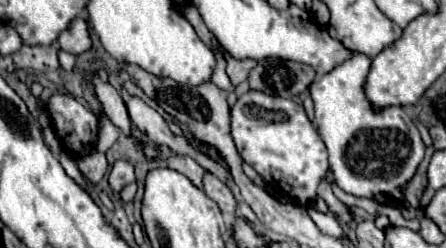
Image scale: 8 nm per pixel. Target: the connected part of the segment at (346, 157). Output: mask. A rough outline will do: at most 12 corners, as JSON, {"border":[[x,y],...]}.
{"border":[[370,57],[312,83],[334,181],[406,205],[426,147],[402,107],[374,109]]}

